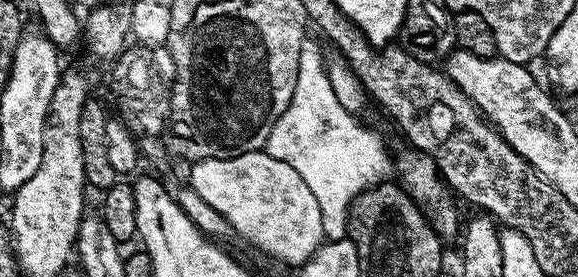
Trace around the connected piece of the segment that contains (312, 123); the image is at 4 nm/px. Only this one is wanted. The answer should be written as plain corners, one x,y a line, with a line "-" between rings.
313,38
306,39
299,54
299,78
291,106
275,122
264,151
271,158
279,158
279,162
287,162
307,182
323,214
325,240
346,239
349,204
363,190
386,183
395,172
395,160
392,155
389,157
384,138
364,128
357,119
335,98
320,46

